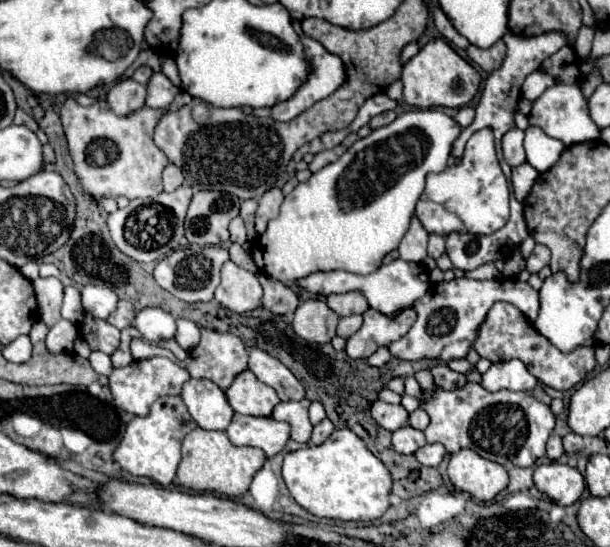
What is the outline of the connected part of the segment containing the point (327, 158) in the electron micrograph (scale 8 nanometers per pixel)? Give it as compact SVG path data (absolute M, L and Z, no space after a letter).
M335 146L335 148L331 148L331 150L323 150L323 152L319 152L319 154L313 158L313 162L309 164L309 170L311 170L311 172L317 172L317 170L321 170L323 166L335 162L335 160L337 160L339 156L343 156L345 152L347 152L345 146Z

